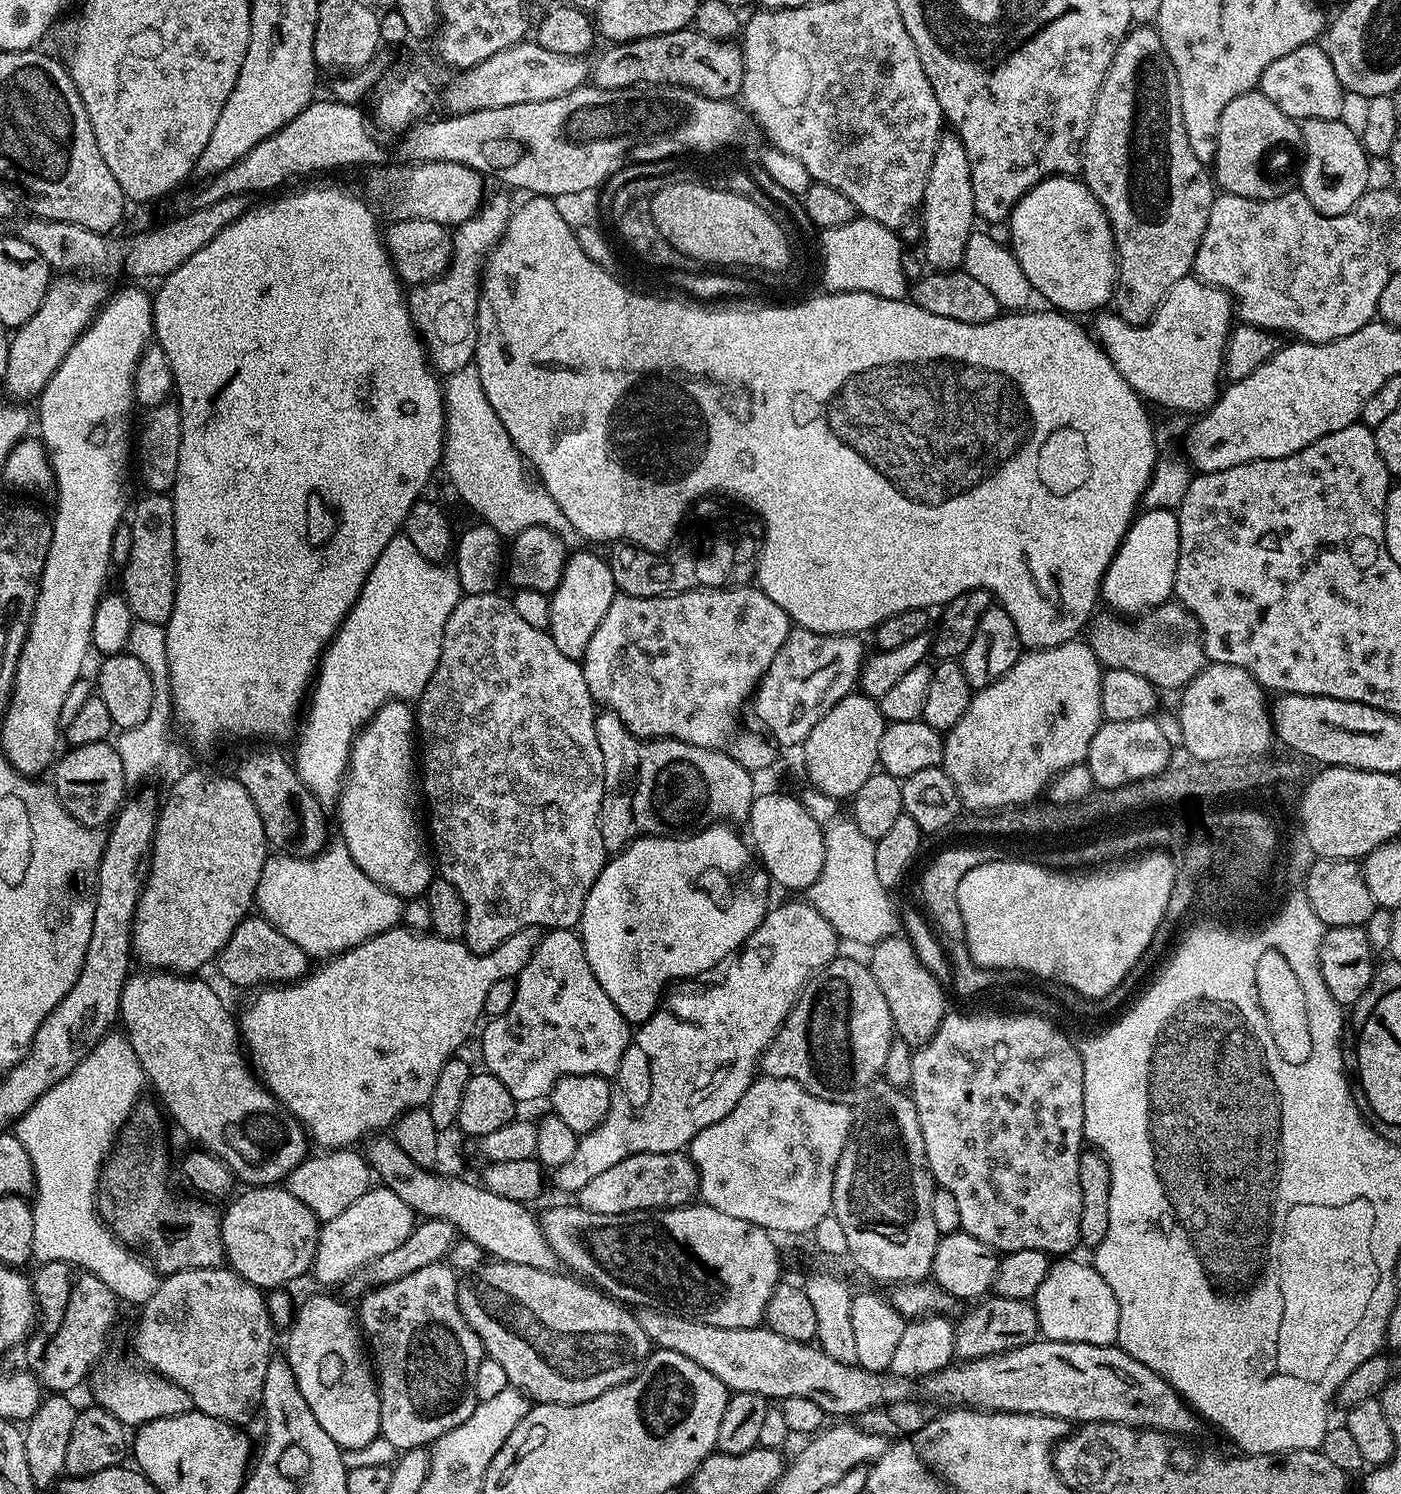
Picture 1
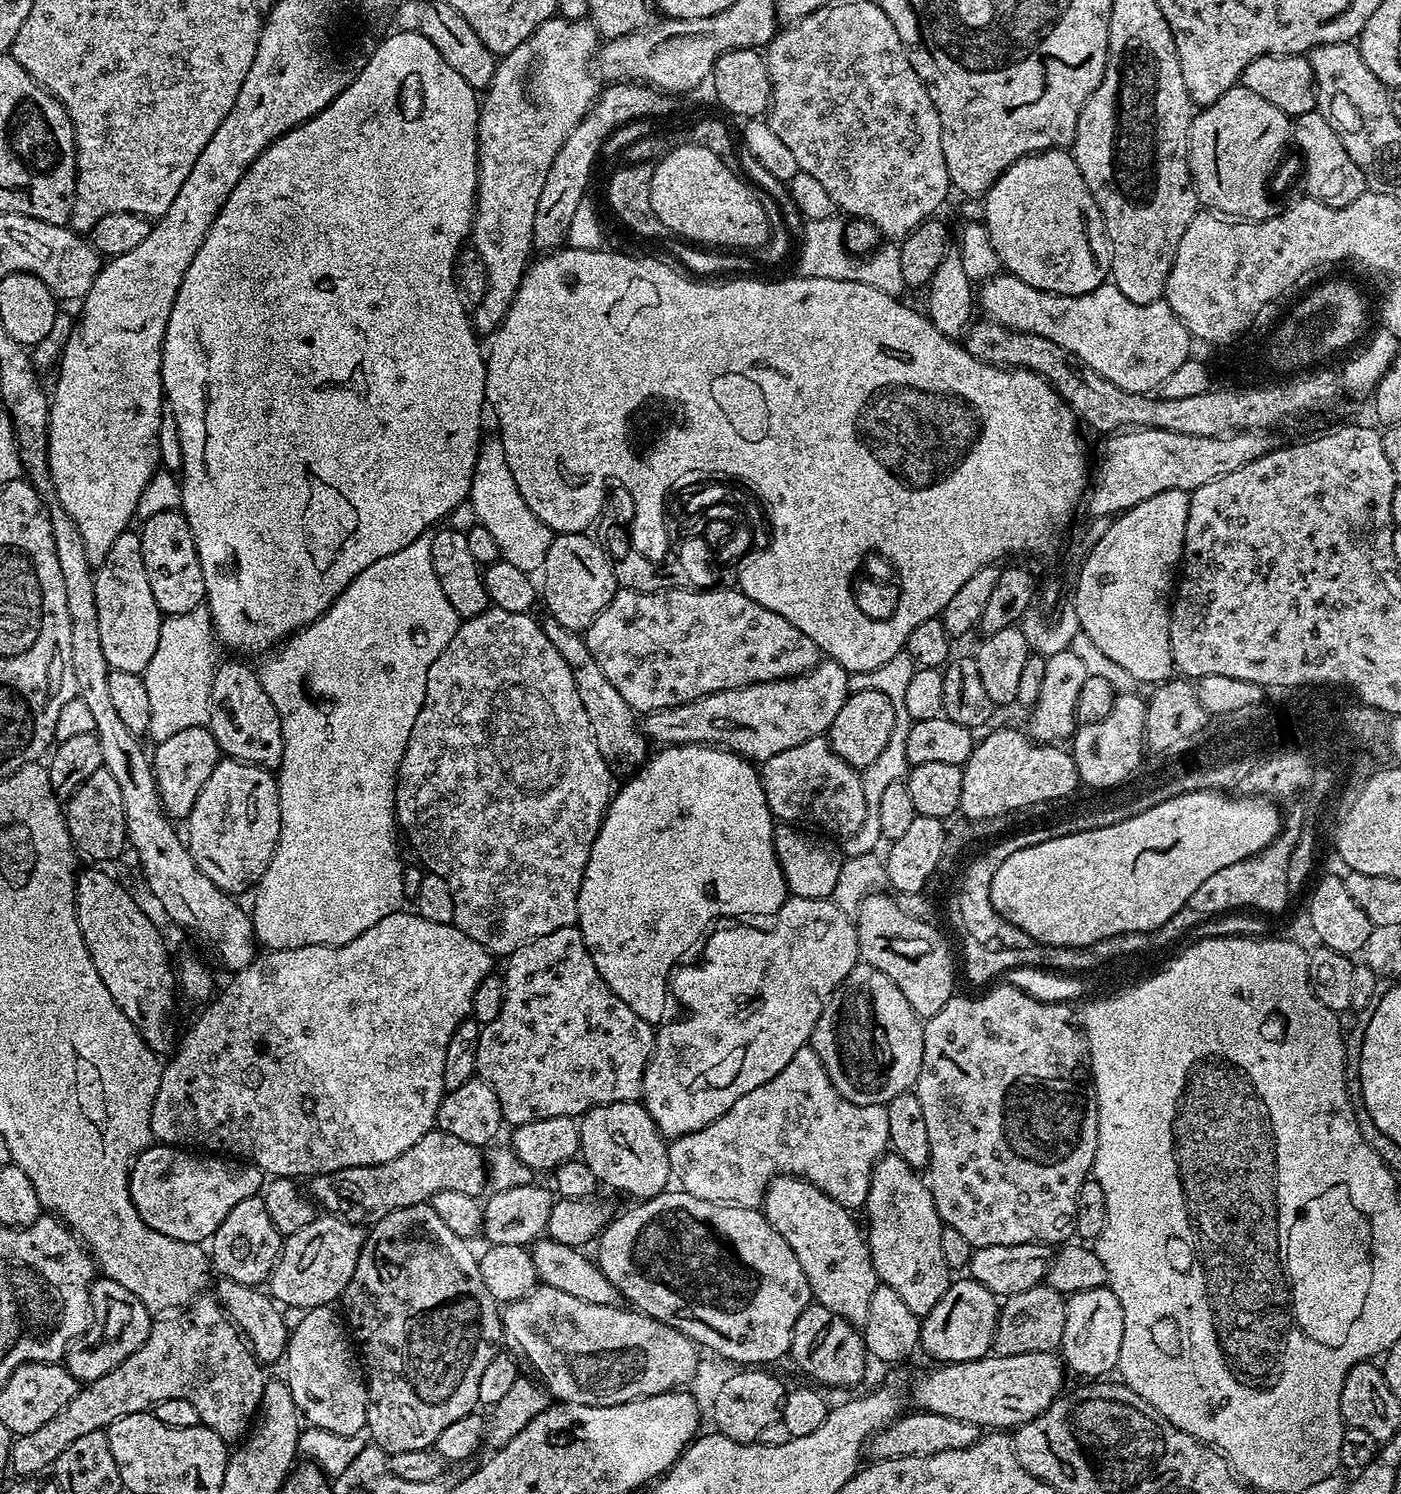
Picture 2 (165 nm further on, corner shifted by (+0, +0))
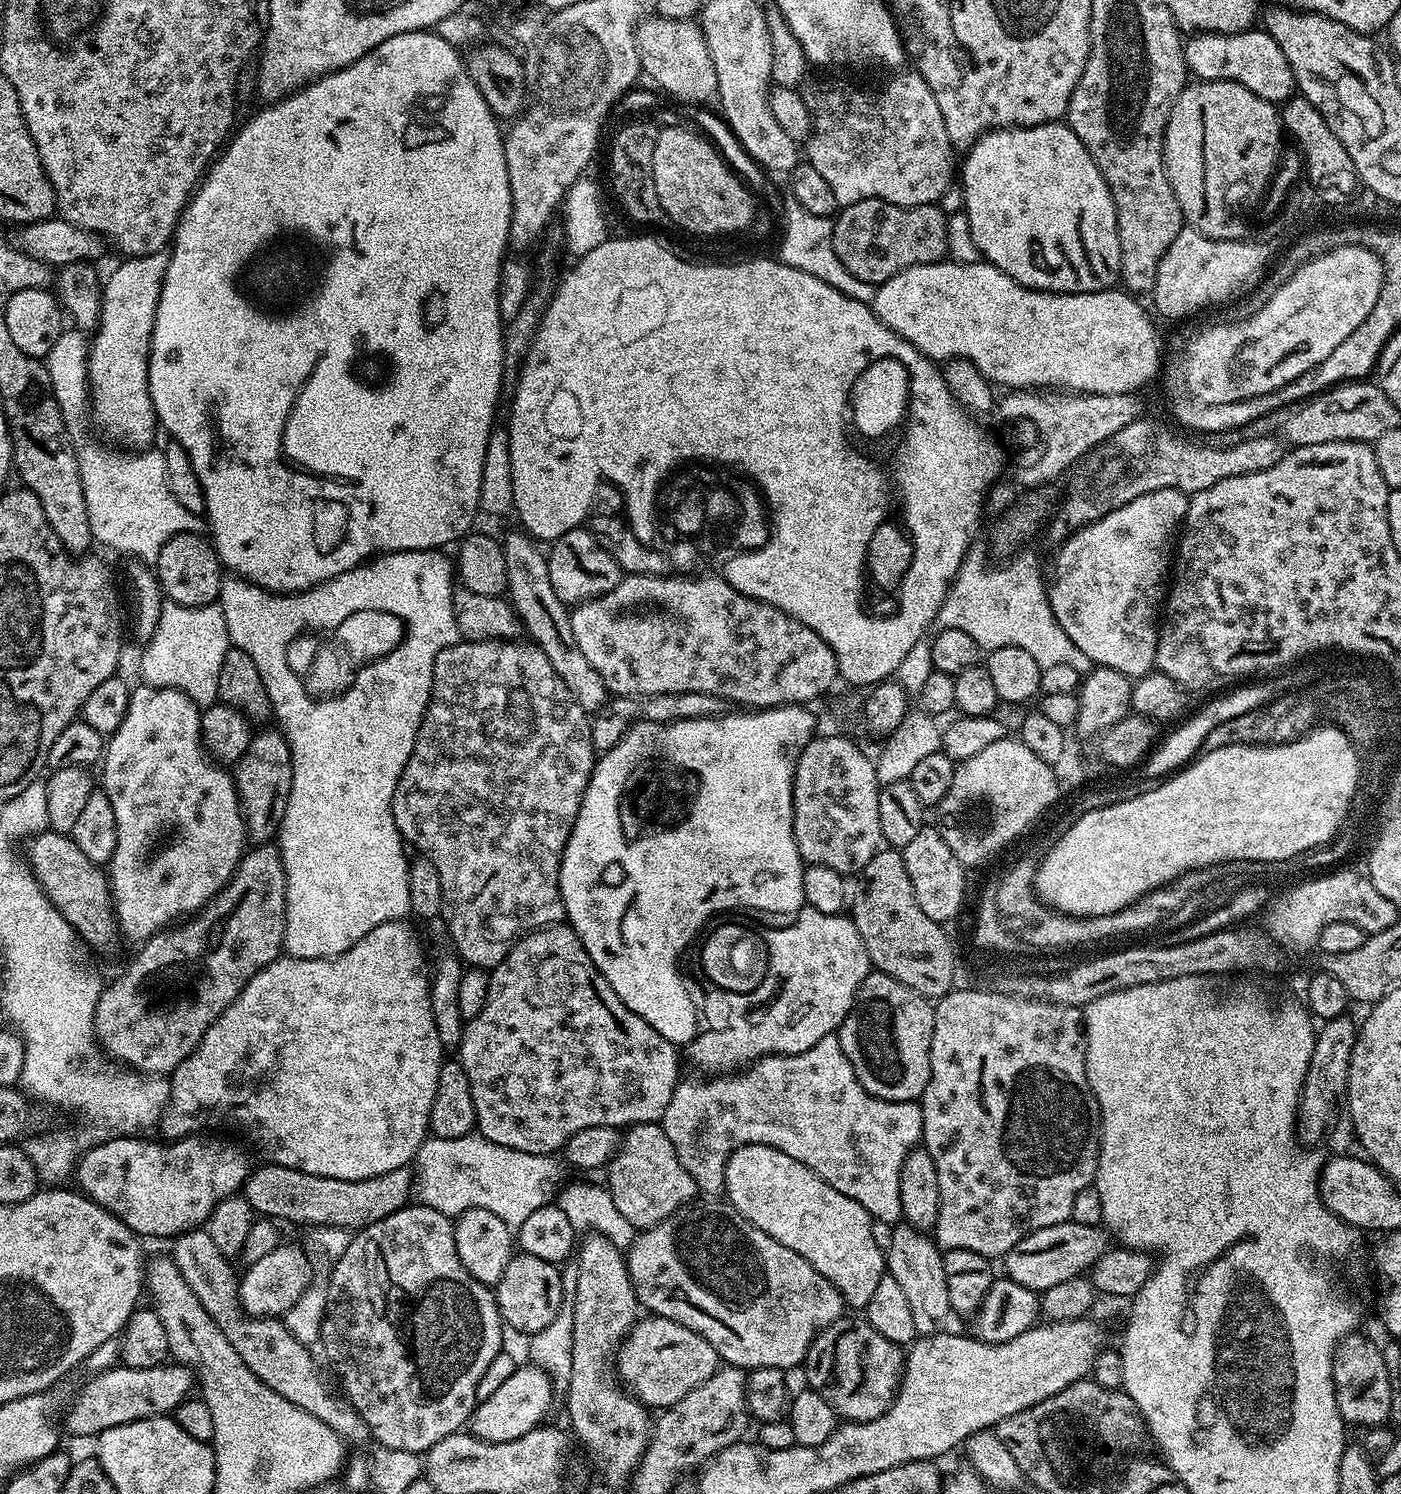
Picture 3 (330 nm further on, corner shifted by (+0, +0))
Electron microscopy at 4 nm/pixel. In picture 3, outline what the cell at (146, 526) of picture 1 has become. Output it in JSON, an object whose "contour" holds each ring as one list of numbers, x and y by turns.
{"contour":[[198,532,174,534,174,538,170,538,166,546,162,546,162,554,158,554,154,561,154,571,161,593,173,604,201,608,217,603,220,599,220,555,207,535]]}

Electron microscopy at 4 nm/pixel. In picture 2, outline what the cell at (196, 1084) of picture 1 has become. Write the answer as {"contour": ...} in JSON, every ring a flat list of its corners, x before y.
{"contour":[[92,866,89,872,81,871,76,878,76,917,84,945,94,962,94,970,98,970,98,978,102,978,106,990,110,990,110,998,114,998,122,1014,130,1018,132,1025,156,1053,167,1053,168,1043,172,1040,171,1020,172,1011,176,1008,176,992,178,996,178,976,174,964,168,961,168,948,155,922,140,909,139,902,114,877,99,870,99,867]]}

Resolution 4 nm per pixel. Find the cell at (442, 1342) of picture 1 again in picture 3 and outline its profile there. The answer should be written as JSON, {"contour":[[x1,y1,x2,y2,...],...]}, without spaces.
{"contour":[[419,1202,409,1203,394,1214,359,1229,349,1239,344,1253,335,1257,333,1264,336,1265,332,1268,332,1277,326,1281,326,1310,320,1323,319,1339,322,1344,324,1340,325,1358,332,1363,333,1370,344,1383,343,1395,366,1422,371,1439,376,1439,375,1443,382,1448,423,1454,430,1446,434,1446,434,1442,442,1442,442,1438,461,1431,471,1421,472,1411,476,1409,478,1381,482,1379,482,1374,486,1374,486,1366,490,1366,490,1362,494,1362,496,1355,502,1351,503,1344,500,1343,504,1340,506,1328,501,1321,493,1289,473,1278,466,1266,462,1266,462,1258,458,1258,458,1250,454,1246,453,1221,430,1206]]}

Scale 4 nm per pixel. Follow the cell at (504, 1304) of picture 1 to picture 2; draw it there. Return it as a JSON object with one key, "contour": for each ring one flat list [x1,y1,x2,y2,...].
{"contour":[[541,1283,533,1292,526,1294,526,1298,503,1305,500,1321,504,1331,503,1347,527,1367,529,1364,533,1372,531,1375,539,1381,544,1391,553,1401,562,1404,605,1408,654,1394,675,1392,688,1386,700,1368,701,1353,697,1345,678,1330,645,1316,639,1310,582,1302,582,1298,562,1294,562,1290,554,1290,546,1283]]}

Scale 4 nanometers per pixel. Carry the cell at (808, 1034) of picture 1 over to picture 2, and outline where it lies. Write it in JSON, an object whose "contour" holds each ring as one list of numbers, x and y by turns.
{"contour":[[857,962,846,978,824,1003,822,1014,812,1031,810,1047,816,1051,834,1090,855,1104,887,1106,898,1094,915,1089,916,1079,922,1070,924,1026,921,1016,906,1002,906,994,874,966]]}

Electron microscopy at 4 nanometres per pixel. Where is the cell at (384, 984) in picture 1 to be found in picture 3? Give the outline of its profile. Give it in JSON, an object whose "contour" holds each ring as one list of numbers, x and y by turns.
{"contour":[[407,919,382,922,382,926,374,926,366,938,350,946,350,950,341,956,307,960,284,954,279,960,270,962,270,966,258,970,258,974,246,982,238,998,234,998,234,1002,230,1002,230,1006,226,1006,226,1010,222,1010,220,1017,208,1027,206,1034,202,1034,195,1050,170,1074,168,1104,158,1121,158,1129,164,1135,161,1137,171,1142,205,1130,219,1130,224,1134,237,1132,264,1155,265,1161,290,1170,302,1170,306,1174,343,1180,365,1180,386,1174,386,1170,411,1165,416,1159,416,1151,429,1135,430,1106,434,1106,438,1070,446,1059,446,1050,440,1045,434,1014,430,1010,430,960,424,957,419,934,408,923]]}

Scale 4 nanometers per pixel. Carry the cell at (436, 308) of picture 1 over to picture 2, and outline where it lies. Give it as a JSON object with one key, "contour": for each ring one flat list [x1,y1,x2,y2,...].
{"contour":[[557,14,551,20,542,22,542,26,538,26,538,30,534,30,534,34,530,34,522,46,514,46,510,54,497,59,494,78,488,83,480,100,480,117,476,123,478,186,470,244,488,268,488,289,475,305,476,312,474,308,471,313,472,327,481,337,491,337,506,318,524,272,533,259,534,210,538,206,542,186,546,183,546,174,550,174,550,162,554,162,554,154,562,150,562,142,566,142,570,130,582,122,596,102,598,87,593,64,601,43,602,37,591,19,565,20]]}

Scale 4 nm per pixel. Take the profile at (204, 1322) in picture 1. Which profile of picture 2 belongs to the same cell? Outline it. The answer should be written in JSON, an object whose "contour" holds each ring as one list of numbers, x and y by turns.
{"contour":[[201,1294,187,1308,153,1319,146,1342,142,1342,126,1362,114,1366,110,1374,87,1381,50,1422,30,1434,15,1437,11,1471,20,1478,35,1477,35,1472,51,1469,58,1454,62,1454,70,1442,82,1438,82,1434,105,1431,118,1422,118,1418,147,1412,163,1400,190,1402,190,1406,198,1410,203,1427,214,1430,225,1444,235,1445,247,1437,257,1419,266,1383,263,1371,243,1332,224,1313,220,1301,215,1295]]}

